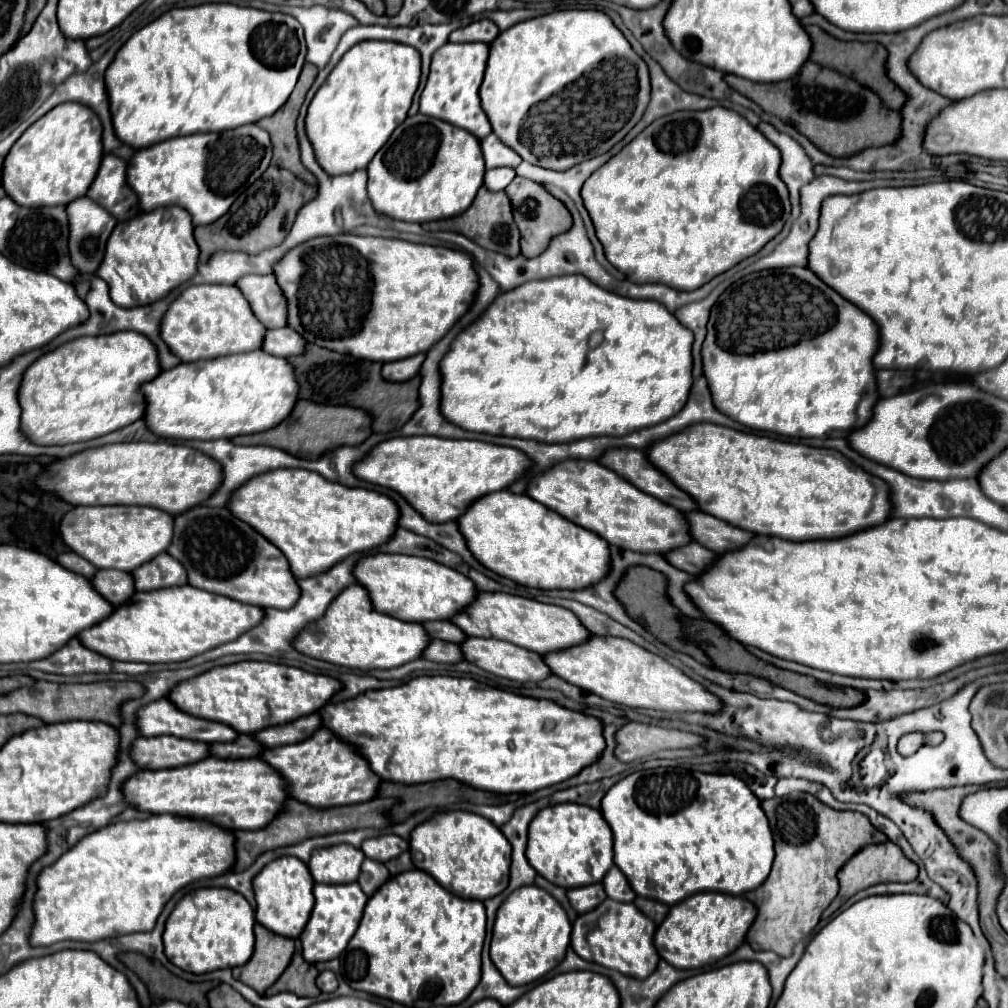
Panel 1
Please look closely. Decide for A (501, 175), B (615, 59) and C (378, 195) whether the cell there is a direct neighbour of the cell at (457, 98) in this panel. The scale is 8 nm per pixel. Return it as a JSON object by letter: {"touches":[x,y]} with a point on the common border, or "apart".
{"A":"apart","B":{"touches":[479,91]},"C":{"touches":[450,123]}}

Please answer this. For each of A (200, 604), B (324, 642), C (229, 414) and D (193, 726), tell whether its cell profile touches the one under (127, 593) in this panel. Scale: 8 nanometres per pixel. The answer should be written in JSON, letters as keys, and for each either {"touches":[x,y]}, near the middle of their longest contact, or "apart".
{"A":{"touches":[127,601]},"B":"apart","C":"apart","D":"apart"}

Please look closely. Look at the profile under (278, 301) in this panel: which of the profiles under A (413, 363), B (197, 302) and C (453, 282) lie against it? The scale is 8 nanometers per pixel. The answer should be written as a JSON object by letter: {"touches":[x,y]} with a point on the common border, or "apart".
{"A":"apart","B":{"touches":[250,307]},"C":{"touches":[284,295]}}

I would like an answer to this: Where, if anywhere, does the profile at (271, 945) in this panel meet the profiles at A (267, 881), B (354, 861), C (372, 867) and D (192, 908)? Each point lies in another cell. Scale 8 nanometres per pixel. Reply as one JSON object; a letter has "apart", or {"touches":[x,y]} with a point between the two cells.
{"A":{"touches":[274,931]},"B":"apart","C":"apart","D":{"touches":[253,945]}}

